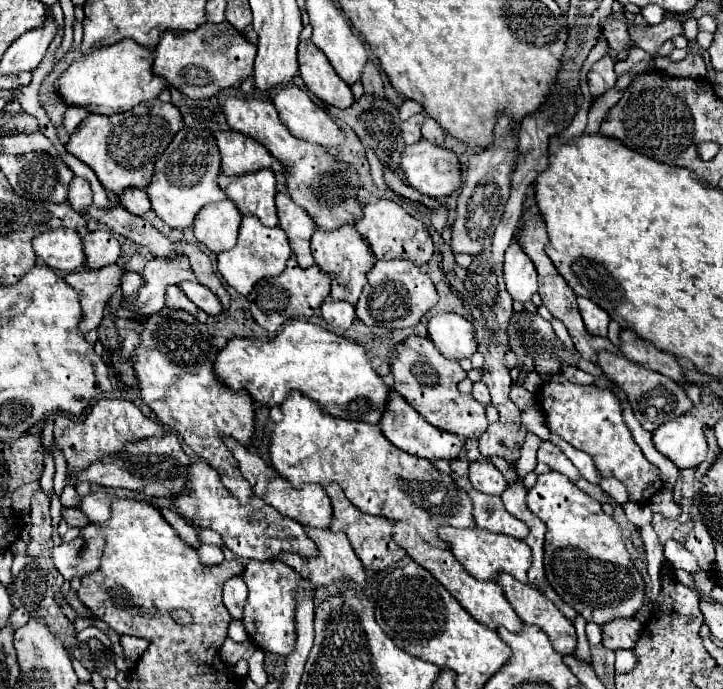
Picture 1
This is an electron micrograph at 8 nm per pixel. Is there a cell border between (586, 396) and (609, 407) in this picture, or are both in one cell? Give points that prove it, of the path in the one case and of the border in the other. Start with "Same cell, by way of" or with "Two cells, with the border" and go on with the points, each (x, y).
Same cell, by way of (597, 400)

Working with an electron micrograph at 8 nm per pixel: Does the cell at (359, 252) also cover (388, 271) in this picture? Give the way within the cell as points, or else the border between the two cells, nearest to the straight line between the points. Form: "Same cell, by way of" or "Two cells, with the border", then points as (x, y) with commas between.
Two cells, with the border (355, 306), (362, 295), (364, 286), (368, 283), (367, 275), (377, 260)

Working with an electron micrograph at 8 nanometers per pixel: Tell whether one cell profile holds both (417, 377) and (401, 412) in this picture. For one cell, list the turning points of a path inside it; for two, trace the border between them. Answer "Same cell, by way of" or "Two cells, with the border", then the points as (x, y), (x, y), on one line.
Two cells, with the border (393, 388), (406, 399), (406, 402), (426, 422), (440, 430), (444, 430), (444, 432), (449, 432), (465, 439)

